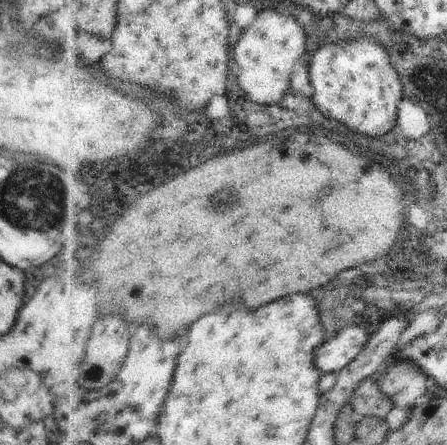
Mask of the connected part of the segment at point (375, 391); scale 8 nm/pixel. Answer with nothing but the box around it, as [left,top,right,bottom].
[353,377,397,419]

